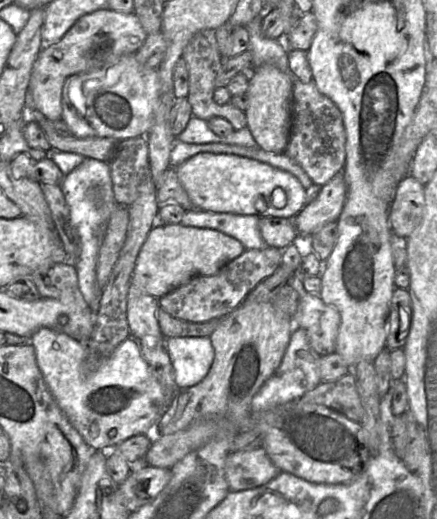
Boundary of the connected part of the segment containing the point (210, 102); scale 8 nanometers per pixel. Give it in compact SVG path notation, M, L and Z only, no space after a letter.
M227 21L215 31L202 30L196 33L184 47L182 58L185 60L188 68L189 86L186 98L191 105L192 115L205 121L212 117L222 117L231 123L234 130L240 130L247 126L245 113L231 102L219 105L213 100L215 80L220 72L222 59L230 58L230 36L233 29L234 27Z

